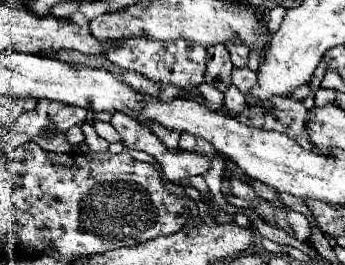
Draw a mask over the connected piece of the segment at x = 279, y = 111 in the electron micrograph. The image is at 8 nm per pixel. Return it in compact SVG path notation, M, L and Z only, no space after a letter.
M274 98L270 114L262 114L262 110L246 108L242 116L238 116L246 126L256 126L264 130L278 130L294 138L298 144L302 144L306 150L318 152L318 148L312 146L308 140L308 132L304 126L306 120L306 108L300 100L286 100L286 98Z

